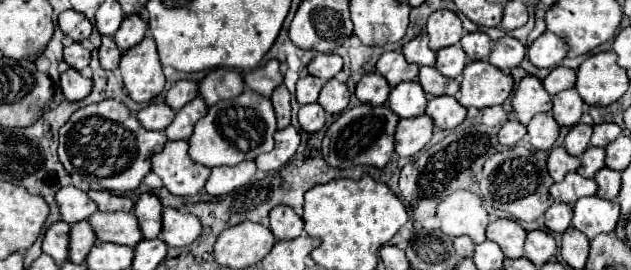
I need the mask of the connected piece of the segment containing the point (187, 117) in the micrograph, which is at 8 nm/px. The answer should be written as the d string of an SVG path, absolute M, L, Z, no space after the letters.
M195 98L193 102L185 104L185 106L177 112L173 124L169 124L169 128L165 130L167 138L169 138L169 140L189 140L191 134L193 134L195 122L197 122L199 118L203 118L205 114L207 114L207 104L203 102L203 98Z

